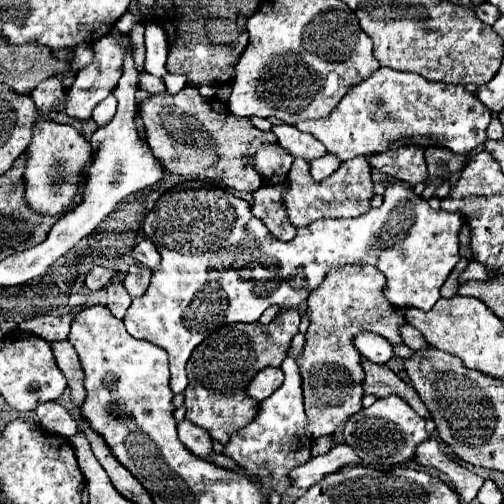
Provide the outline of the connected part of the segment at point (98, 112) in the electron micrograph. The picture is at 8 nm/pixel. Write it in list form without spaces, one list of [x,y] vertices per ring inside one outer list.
[[[111,94],[111,96],[107,96],[103,102],[99,102],[99,104],[95,106],[91,118],[93,118],[99,126],[103,126],[103,124],[111,122],[111,118],[115,116],[115,108],[117,108],[117,100],[115,100],[115,96]]]

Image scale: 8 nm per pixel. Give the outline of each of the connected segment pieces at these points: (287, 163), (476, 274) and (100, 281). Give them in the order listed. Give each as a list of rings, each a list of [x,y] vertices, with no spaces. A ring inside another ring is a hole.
[[[267,144],[261,146],[261,150],[253,158],[255,168],[263,174],[263,182],[267,184],[277,184],[283,178],[287,178],[287,172],[291,168],[293,156],[287,154],[281,146],[277,144]]]
[[[471,260],[469,266],[465,268],[465,272],[461,272],[459,284],[465,284],[465,282],[469,282],[469,280],[487,280],[487,278],[489,278],[489,276],[487,276],[485,266],[479,264],[479,262],[475,262],[475,260]]]
[[[94,267],[91,272],[89,272],[89,276],[85,278],[85,286],[87,286],[89,290],[101,290],[101,288],[107,286],[111,278],[119,276],[119,274],[121,273],[114,272],[105,267]]]

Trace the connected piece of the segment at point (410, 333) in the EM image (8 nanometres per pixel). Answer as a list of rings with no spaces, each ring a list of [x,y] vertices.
[[[405,324],[405,326],[401,328],[401,334],[403,334],[403,342],[405,342],[405,344],[407,344],[411,350],[419,352],[419,350],[429,348],[427,340],[423,338],[423,334],[421,334],[419,330],[415,330],[411,324]]]

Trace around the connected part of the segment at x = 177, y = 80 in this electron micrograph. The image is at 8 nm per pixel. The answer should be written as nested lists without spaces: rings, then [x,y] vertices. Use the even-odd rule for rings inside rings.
[[[167,74],[163,81],[166,86],[167,92],[172,95],[177,94],[181,89],[183,89],[187,85],[187,78],[183,75],[177,74]]]

